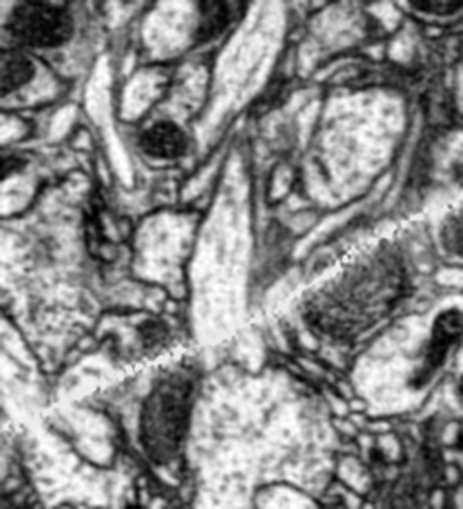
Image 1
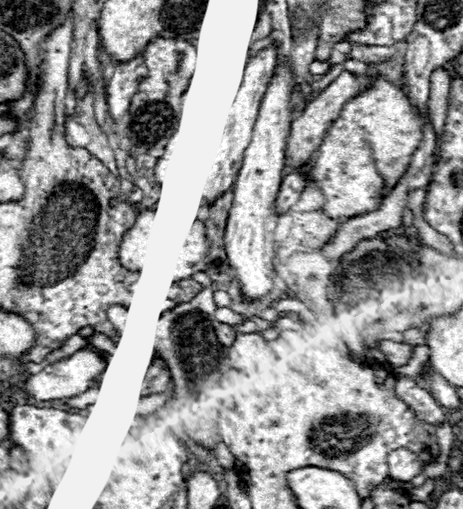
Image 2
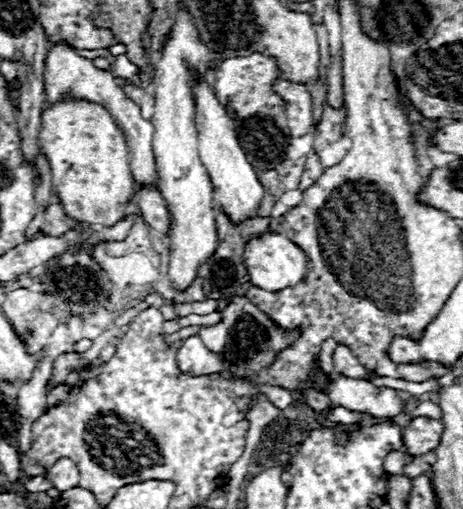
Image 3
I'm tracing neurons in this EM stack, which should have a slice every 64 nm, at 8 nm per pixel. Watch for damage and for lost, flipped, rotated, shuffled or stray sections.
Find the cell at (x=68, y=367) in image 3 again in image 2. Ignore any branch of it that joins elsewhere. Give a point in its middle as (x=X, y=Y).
(x=398, y=354)

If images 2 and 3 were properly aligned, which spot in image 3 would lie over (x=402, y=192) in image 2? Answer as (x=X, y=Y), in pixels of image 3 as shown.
(x=53, y=193)

